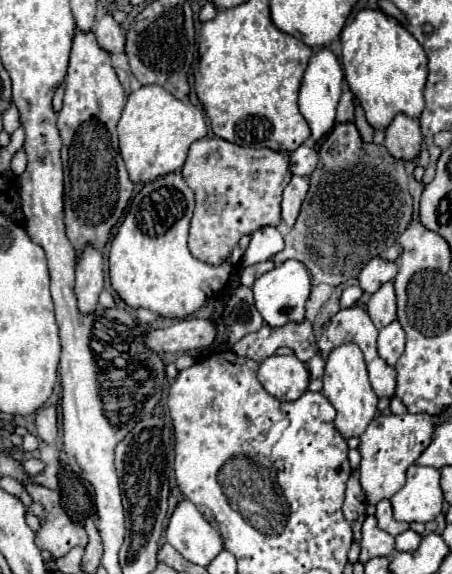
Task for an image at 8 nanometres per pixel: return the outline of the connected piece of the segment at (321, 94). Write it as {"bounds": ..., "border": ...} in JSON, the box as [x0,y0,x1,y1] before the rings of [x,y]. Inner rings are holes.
{"bounds":[298,46,344,142],"border":[[[328,46],[316,50],[308,62],[306,72],[304,72],[300,98],[298,98],[300,112],[312,130],[314,142],[318,142],[322,136],[326,136],[336,124],[334,120],[336,120],[336,106],[338,106],[338,100],[342,94],[342,80],[344,80],[344,72],[342,72],[342,66],[340,66],[336,54]]]}

